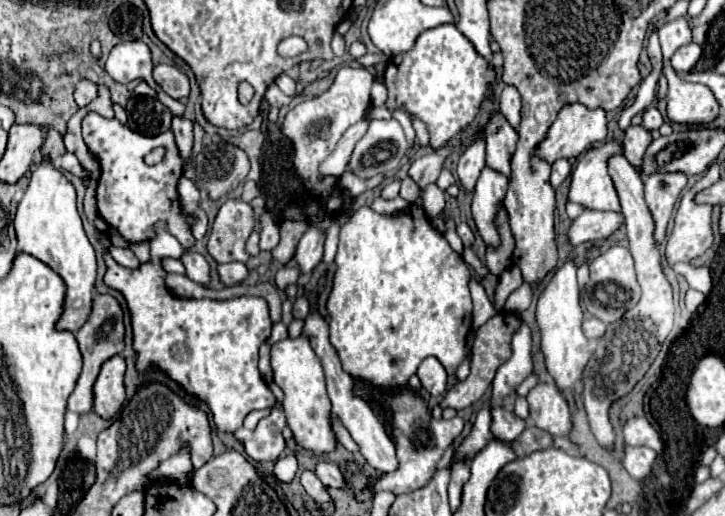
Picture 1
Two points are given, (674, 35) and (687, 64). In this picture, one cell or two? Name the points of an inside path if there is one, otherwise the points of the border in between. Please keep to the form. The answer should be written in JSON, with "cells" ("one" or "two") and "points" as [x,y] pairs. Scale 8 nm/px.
{"cells":"two","points":[[671,62],[672,55],[674,55],[674,53],[680,47],[688,45],[688,43],[692,42]]}

